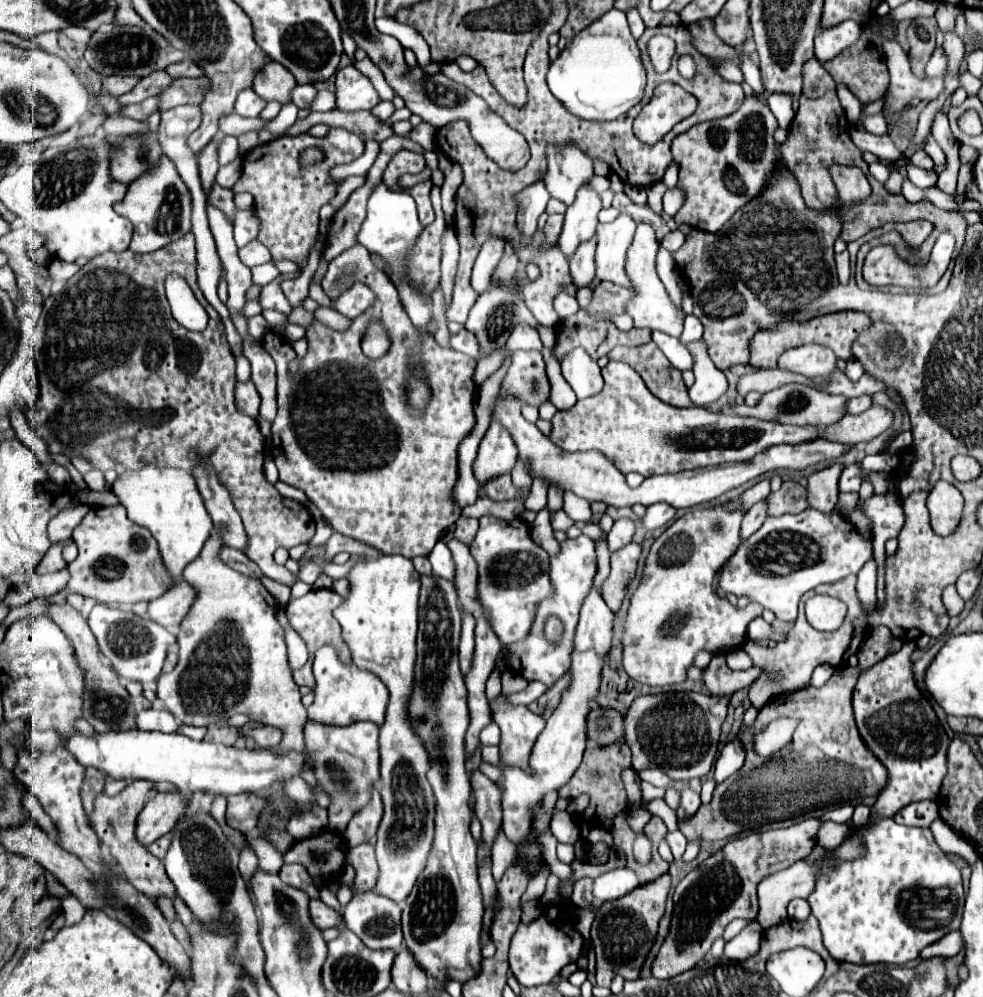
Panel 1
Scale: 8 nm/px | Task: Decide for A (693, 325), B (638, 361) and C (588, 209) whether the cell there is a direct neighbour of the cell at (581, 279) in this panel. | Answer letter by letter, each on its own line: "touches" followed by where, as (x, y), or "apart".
A: apart
B: apart
C: touches (578, 247)

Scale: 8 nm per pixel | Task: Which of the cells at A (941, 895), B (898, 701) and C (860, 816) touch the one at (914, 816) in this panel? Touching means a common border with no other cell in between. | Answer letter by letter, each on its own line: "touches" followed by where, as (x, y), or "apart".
A: touches (908, 825)
B: touches (912, 802)
C: apart

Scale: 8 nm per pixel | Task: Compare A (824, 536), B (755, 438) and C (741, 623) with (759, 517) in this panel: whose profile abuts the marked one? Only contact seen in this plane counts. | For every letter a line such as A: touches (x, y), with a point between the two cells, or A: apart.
A: touches (755, 531)
B: apart
C: touches (739, 528)

